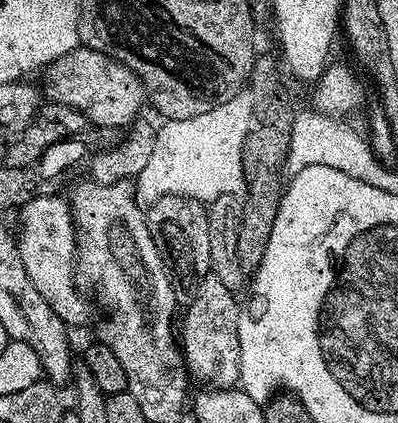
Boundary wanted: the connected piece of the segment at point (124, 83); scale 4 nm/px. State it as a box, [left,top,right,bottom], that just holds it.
[43,48,147,126]

